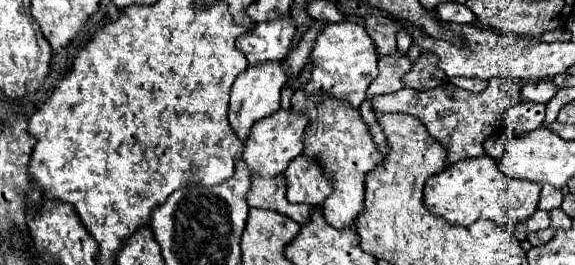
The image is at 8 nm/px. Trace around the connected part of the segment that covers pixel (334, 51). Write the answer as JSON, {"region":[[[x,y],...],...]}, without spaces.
{"region":[[[352,21],[330,23],[326,29],[316,37],[312,49],[312,79],[304,85],[306,93],[326,93],[338,99],[348,101],[352,107],[358,107],[364,97],[366,89],[374,77],[378,77],[378,55],[376,45],[368,37],[366,29]]]}

